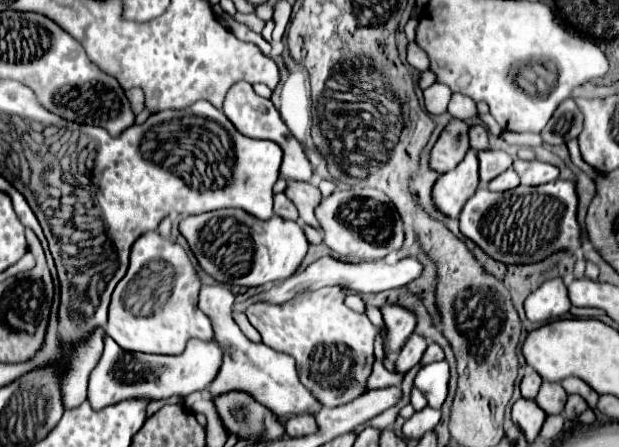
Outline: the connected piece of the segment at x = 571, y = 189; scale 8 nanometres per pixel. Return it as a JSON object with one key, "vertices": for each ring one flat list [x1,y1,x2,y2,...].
{"vertices":[[556,179,552,183,524,187,504,193,478,189,464,205,460,231,472,239,486,255,506,265,532,265,546,257,566,251,576,253,586,235,578,223,578,193,574,181]]}

